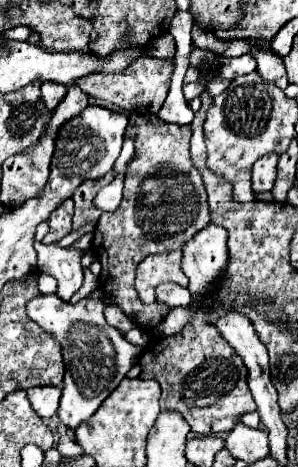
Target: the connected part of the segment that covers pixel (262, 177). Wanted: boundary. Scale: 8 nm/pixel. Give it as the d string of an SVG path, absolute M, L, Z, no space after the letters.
M270 153L268 157L256 161L254 169L252 169L252 189L256 195L270 191L276 179L276 163L278 163L278 155Z

